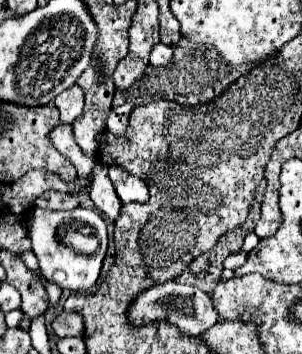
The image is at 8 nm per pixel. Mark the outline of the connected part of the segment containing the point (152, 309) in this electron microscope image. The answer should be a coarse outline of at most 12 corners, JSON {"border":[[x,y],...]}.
{"border":[[165,282],[145,290],[131,324],[169,320],[187,336],[219,322],[211,294]]}

